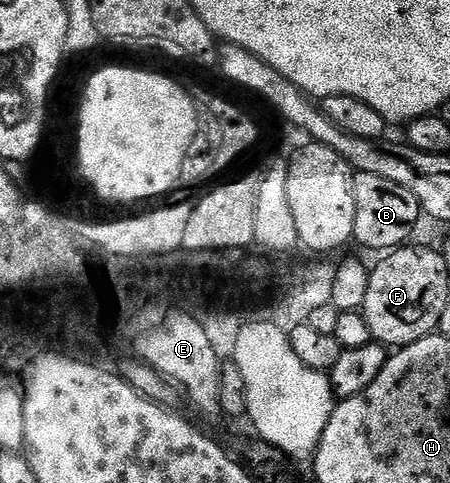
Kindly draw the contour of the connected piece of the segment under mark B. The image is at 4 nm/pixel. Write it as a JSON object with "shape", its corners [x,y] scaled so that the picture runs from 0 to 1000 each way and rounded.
{"shape":[[[791,358],[784,364],[789,391],[789,474],[784,495],[802,511],[820,520],[862,524],[911,501],[909,484],[940,453],[936,418],[913,391],[896,391],[896,383],[878,383],[878,375],[858,375],[827,358]]]}

